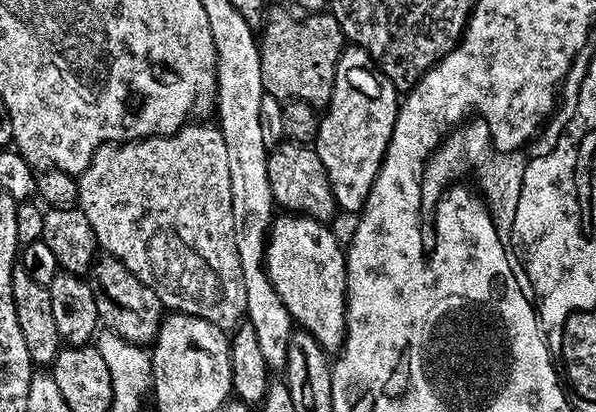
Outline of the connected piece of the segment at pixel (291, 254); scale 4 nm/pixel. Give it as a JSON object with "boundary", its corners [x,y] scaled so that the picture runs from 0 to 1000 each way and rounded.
{"boundary":[[[473,522],[458,541],[446,604],[446,648],[458,694],[475,728],[485,777],[502,779],[505,796],[532,823],[549,859],[569,859],[581,835],[581,803],[587,774],[587,709],[581,675],[577,595],[567,587],[552,544],[525,536],[505,522]]]}

